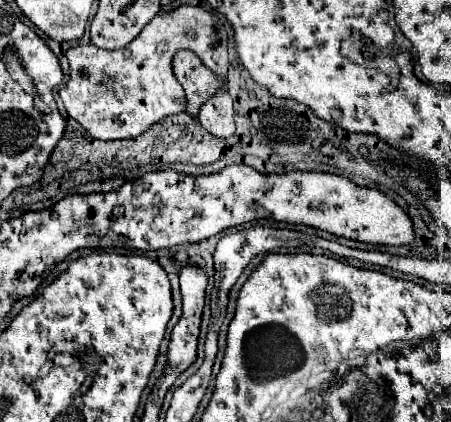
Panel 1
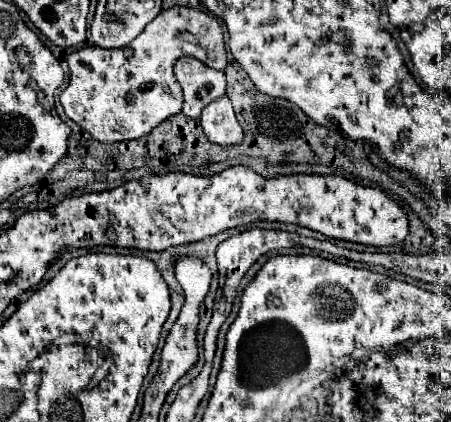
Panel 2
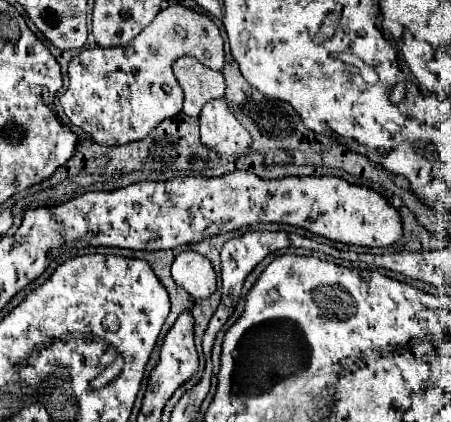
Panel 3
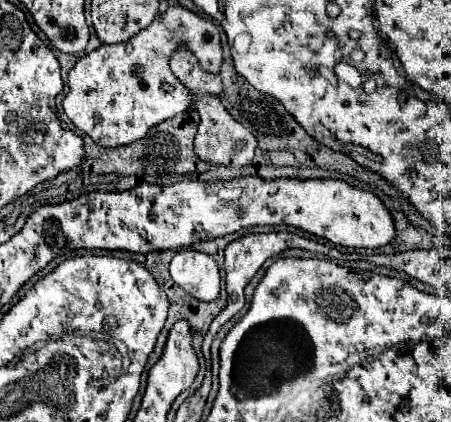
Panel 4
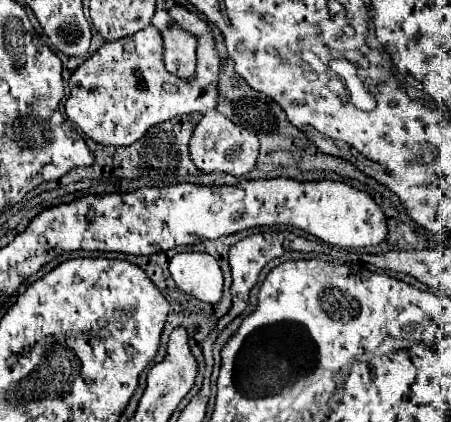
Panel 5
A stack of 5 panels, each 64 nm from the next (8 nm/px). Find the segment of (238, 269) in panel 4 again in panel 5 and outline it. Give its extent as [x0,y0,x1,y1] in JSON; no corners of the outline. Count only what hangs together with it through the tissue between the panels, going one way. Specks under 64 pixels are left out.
[224,230,334,326]

